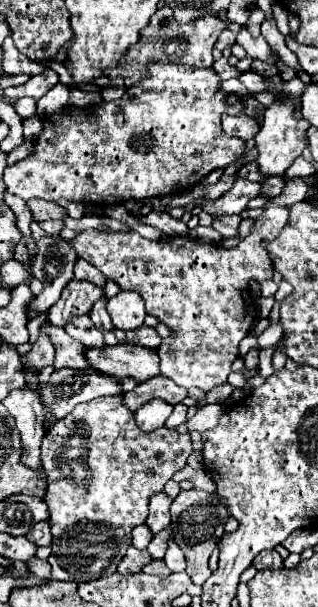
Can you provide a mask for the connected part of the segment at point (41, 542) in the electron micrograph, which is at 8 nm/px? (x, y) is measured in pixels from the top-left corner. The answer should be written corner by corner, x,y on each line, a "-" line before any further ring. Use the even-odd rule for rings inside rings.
50,522
34,524
34,528
28,532
28,538
30,538
36,546
50,546
50,540
52,540
52,534
50,534

